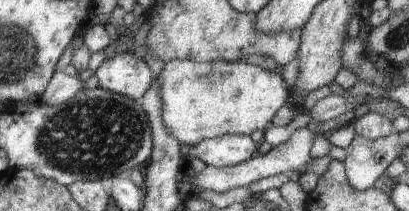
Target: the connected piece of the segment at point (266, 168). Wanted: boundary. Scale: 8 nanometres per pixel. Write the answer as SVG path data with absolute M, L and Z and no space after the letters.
M308 127L296 129L292 136L285 142L275 147L272 147L266 154L255 154L252 159L248 159L244 163L240 163L231 167L213 167L212 165L205 165L200 172L192 171L188 168L185 174L190 176L188 182L198 186L201 190L215 190L216 192L226 192L238 186L248 187L252 182L256 182L267 176L274 176L281 172L288 171L302 171L312 159L310 157L310 149L312 148L315 138L315 132Z

